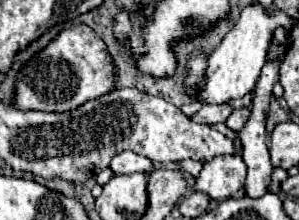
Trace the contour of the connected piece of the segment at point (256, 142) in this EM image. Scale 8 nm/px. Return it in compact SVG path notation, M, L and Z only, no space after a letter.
M268 61L264 67L262 67L262 75L260 75L260 81L256 83L256 97L252 101L252 115L250 119L246 121L244 129L238 133L240 135L240 141L242 141L242 157L248 165L248 179L246 179L246 185L244 185L244 191L248 197L252 199L258 199L262 195L268 193L268 187L270 187L270 175L272 175L272 161L270 161L270 151L266 147L266 109L268 109L268 97L272 93L272 85L278 81L278 65L282 63L280 61Z

